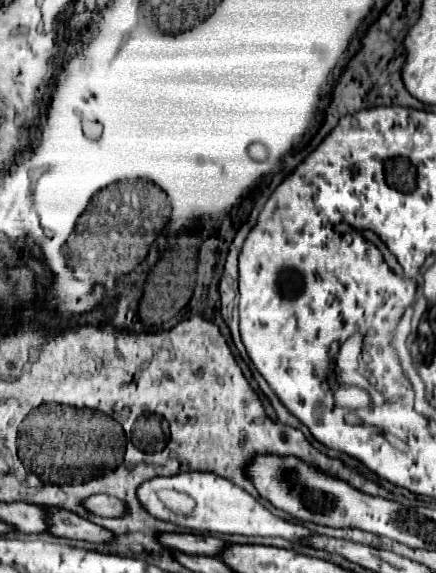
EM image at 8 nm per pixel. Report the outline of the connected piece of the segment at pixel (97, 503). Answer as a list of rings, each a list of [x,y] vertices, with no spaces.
[[[90,495],[82,501],[82,507],[100,517],[120,517],[124,515],[124,503],[110,495]]]

